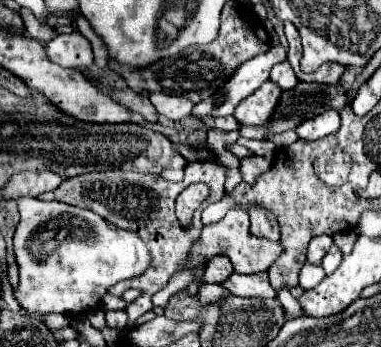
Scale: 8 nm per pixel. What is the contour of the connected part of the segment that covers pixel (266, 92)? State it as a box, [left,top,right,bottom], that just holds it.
[235,80,281,126]

